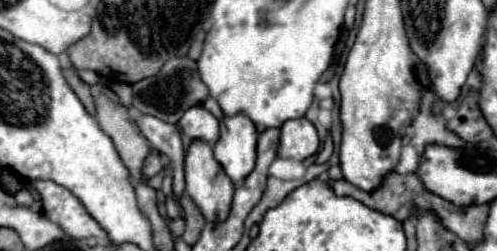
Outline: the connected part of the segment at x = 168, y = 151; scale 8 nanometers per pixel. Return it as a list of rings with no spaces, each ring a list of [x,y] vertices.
[[[140,115],[136,119],[140,131],[150,141],[152,149],[158,149],[170,159],[170,171],[172,171],[172,199],[180,203],[180,197],[184,195],[184,147],[180,139],[180,131],[176,125],[168,125],[166,121],[160,121],[158,117],[144,117]]]

